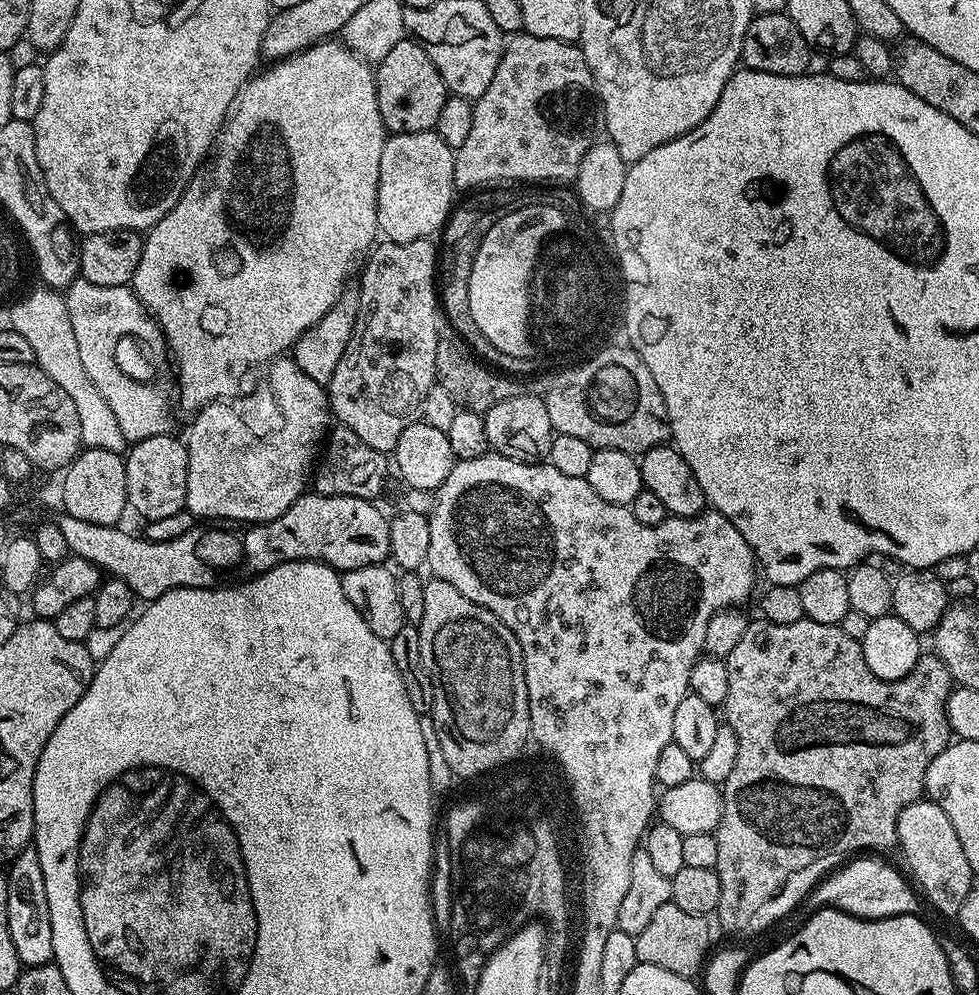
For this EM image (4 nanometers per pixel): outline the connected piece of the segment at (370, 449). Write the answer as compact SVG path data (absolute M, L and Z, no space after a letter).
M343 426L333 427L327 433L318 463L311 473L311 487L319 496L349 496L375 501L376 495L384 488L384 460L385 453L376 452L374 446L366 446L366 442L362 442L354 430Z

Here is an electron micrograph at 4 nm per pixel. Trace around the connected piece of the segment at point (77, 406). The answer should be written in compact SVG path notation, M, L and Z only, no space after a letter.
M39 286L29 296L24 296L8 312L7 323L30 342L34 349L36 367L42 369L50 379L62 386L62 391L70 394L74 401L74 410L78 410L78 426L80 442L84 448L110 450L121 454L127 453L130 441L118 427L118 417L106 406L106 398L98 394L94 382L86 375L82 367L82 359L78 355L78 345L74 338L74 330L70 323L68 301L57 289Z

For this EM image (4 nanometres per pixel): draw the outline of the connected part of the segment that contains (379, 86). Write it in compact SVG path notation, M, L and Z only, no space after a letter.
M411 38L400 40L386 58L378 61L374 71L378 110L389 133L430 132L435 129L438 114L442 114L442 106L446 106L450 93L442 82L442 74L438 74L434 62L430 62L430 54L426 54L420 44Z

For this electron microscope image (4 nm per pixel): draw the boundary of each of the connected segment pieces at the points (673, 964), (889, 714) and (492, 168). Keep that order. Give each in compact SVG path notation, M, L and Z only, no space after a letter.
M671 902L666 906L658 906L658 911L654 913L654 918L650 918L646 930L635 936L637 961L650 966L662 966L662 970L670 970L670 974L689 978L699 977L709 959L708 947L712 944L708 922L703 916L686 914L686 910L678 910L678 906Z
M763 618L753 619L746 626L746 632L739 639L738 646L730 651L730 654L726 657L726 663L728 665L728 685L726 686L726 698L722 705L722 716L726 723L732 727L734 734L738 734L738 758L734 761L734 770L731 771L730 778L726 778L726 782L722 785L724 809L722 810L720 824L714 833L718 842L718 862L716 863L715 870L718 874L718 882L722 882L722 898L718 898L718 906L716 907L714 916L715 919L720 919L720 924L726 931L737 932L740 936L752 936L755 932L760 932L763 928L770 927L775 920L782 919L787 912L794 911L796 903L803 896L805 899L811 893L812 889L816 887L821 877L829 870L835 869L838 862L851 857L853 854L867 853L864 852L867 848L895 849L897 847L896 831L898 830L898 814L902 814L902 810L906 810L906 806L910 806L915 800L919 800L925 795L924 779L926 778L926 770L930 766L930 762L934 762L934 758L938 758L938 754L942 754L942 750L948 747L950 743L950 729L948 727L948 719L946 718L946 702L948 701L948 695L953 690L954 681L950 670L946 670L946 666L935 654L921 655L920 661L916 663L914 670L910 670L910 674L906 678L902 678L901 680L883 680L882 678L878 678L878 674L874 674L874 670L870 670L870 666L866 666L866 658L862 654L862 646L858 640L842 634L842 630L838 624L823 624L822 622L814 622L807 618L798 622L790 622L790 626L778 626L778 622L770 622Z
M526 31L513 35L504 45L504 53L498 62L498 70L494 70L494 79L486 89L486 94L478 98L472 105L474 123L470 126L470 134L466 142L462 142L460 148L455 149L456 161L454 162L454 182L457 189L480 188L483 184L492 184L495 180L529 181L529 182L552 182L548 180L575 181L579 172L579 163L583 155L590 150L592 144L597 142L598 137L604 132L604 107L600 104L600 97L596 95L596 83L588 69L588 63L584 61L584 54L575 43L567 40L555 40L554 38L538 38L531 36Z

